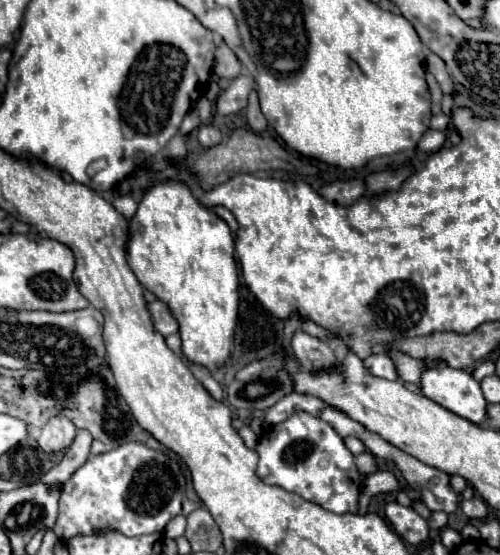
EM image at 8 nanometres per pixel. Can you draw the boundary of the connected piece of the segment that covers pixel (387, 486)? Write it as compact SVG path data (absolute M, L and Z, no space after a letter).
M386 470L365 475L362 479L358 499L358 513L364 515L368 512L368 505L373 496L383 492L401 491L395 476Z

